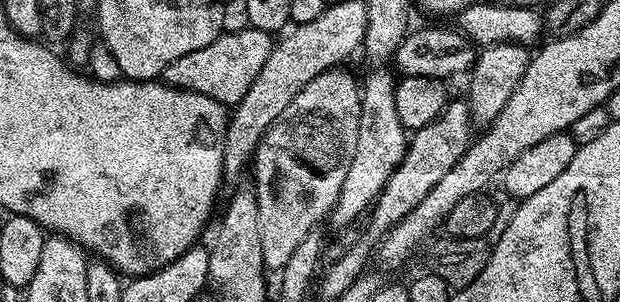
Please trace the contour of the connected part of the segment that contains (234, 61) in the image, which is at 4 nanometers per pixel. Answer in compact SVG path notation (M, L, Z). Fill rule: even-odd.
M249 27L236 32L223 32L216 40L209 42L209 46L201 46L201 50L192 50L190 54L177 58L177 62L169 62L169 66L165 66L161 80L173 88L205 94L225 106L234 106L241 102L241 98L245 98L245 94L249 94L249 86L253 86L257 74L261 74L261 66L265 66L265 61L274 49L275 40L272 33L265 30Z

